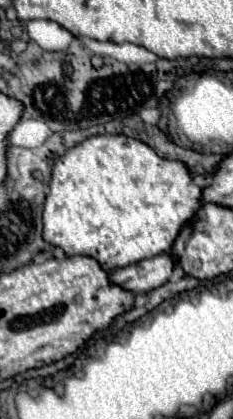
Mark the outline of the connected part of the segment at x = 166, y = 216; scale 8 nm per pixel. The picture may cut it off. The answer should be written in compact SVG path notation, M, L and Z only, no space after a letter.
M93 135L55 161L43 211L43 237L51 245L63 247L65 255L95 257L103 269L125 267L171 251L175 237L195 219L201 197L203 189L193 183L193 175L183 161L163 159L147 143L133 137Z

